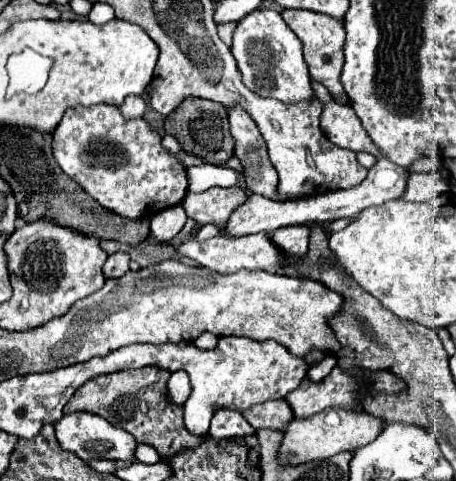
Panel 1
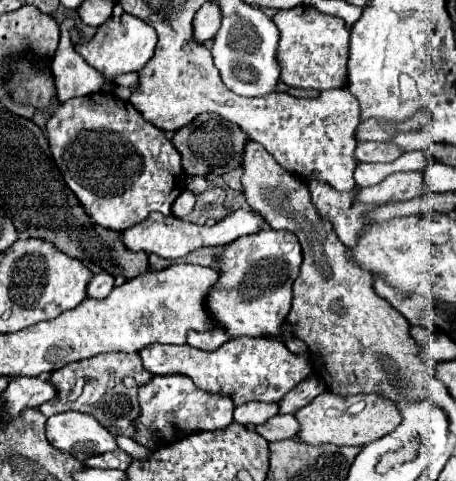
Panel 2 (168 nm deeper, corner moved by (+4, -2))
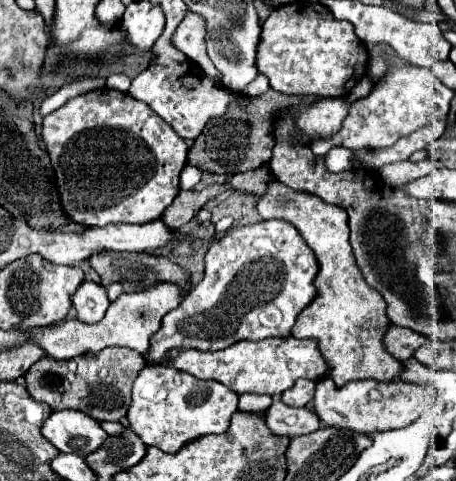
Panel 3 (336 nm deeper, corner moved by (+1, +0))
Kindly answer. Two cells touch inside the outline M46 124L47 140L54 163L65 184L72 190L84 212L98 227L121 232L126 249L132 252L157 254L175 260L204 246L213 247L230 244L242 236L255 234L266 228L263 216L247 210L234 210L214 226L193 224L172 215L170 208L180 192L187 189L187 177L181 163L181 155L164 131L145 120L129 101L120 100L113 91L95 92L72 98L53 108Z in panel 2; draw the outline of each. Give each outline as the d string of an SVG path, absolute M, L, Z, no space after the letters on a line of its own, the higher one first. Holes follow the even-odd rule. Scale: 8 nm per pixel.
M113 91L72 98L53 109L46 124L50 152L65 184L94 224L122 233L151 213L172 215L170 208L180 192L187 189L188 175L183 170L181 155L163 130L145 120L129 101L114 96Z
M234 210L223 220L214 224L214 226L193 224L174 215L163 215L158 212L151 213L145 220L135 224L134 227L126 228L121 233L121 239L126 249L132 252L147 252L157 254L165 259L175 260L192 253L198 248L204 246L213 247L230 244L232 241L242 236L255 234L266 228L266 221L263 216L247 210Z

